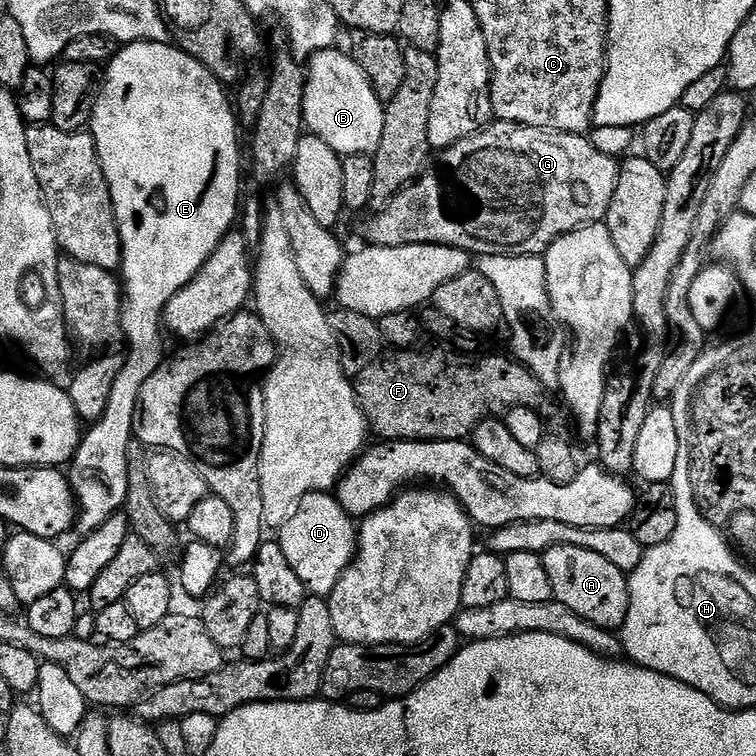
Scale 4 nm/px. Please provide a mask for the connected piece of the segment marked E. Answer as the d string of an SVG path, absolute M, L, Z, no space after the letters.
M135 40L132 44L123 45L113 55L107 65L106 75L100 86L100 94L96 97L90 131L96 143L98 158L102 162L102 170L106 174L106 182L110 186L112 209L116 215L120 241L122 242L122 262L118 272L122 277L124 295L121 313L122 336L125 341L128 339L128 357L123 357L120 373L114 378L114 386L110 389L110 402L106 402L106 412L81 435L78 450L72 455L66 468L68 485L72 487L72 495L76 497L78 528L81 528L81 533L84 534L98 530L112 515L119 513L126 502L126 490L128 489L126 450L134 439L136 409L140 407L140 391L146 378L150 378L150 374L154 374L157 367L152 359L156 356L156 343L160 340L160 328L162 332L164 308L170 302L170 298L174 298L178 294L178 290L185 288L200 273L202 266L210 258L210 254L214 254L214 250L223 242L225 236L233 231L235 224L232 223L235 220L237 223L238 220L238 209L242 204L242 195L240 196L240 136L236 133L238 118L234 113L233 101L230 99L229 93L227 96L224 92L227 91L220 79L214 74L210 74L210 70L206 70L206 66L202 66L202 62L195 60L193 56L175 43L159 44L153 40Z

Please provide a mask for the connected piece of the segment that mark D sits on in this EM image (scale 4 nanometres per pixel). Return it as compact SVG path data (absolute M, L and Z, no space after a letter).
M315 492L301 498L292 517L279 529L278 542L291 568L298 573L305 593L326 598L356 558L358 528L332 492Z

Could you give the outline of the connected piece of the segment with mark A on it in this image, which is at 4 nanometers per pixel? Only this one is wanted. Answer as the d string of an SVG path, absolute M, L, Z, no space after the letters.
M569 544L550 546L542 555L556 603L574 610L578 618L586 618L586 622L594 622L599 628L618 630L623 626L628 613L628 576L614 562L602 558L602 554L594 554L594 550Z

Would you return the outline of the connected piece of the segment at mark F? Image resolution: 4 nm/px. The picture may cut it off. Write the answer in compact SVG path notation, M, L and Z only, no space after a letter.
M392 350L382 354L366 370L354 377L356 400L368 423L371 435L385 440L468 440L483 420L503 417L512 408L544 410L549 393L531 370L519 360L504 356L484 356L477 364L463 364L463 359L447 360L440 352Z

